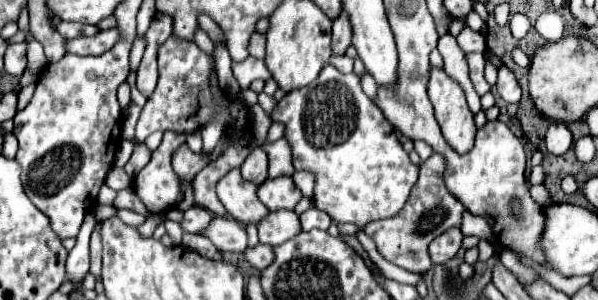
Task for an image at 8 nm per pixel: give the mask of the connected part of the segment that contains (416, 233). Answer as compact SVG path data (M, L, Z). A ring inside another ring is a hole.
M432 154L426 162L420 164L420 178L412 188L410 198L406 200L406 206L390 220L378 220L378 222L370 222L364 226L366 236L370 236L376 246L378 252L392 264L422 274L426 270L432 268L430 262L430 254L428 254L428 244L440 236L442 232L446 232L448 228L456 226L460 228L462 224L462 214L466 212L466 208L462 206L462 202L458 202L458 198L454 198L450 194L450 190L446 190L444 184L444 164L446 160L442 158L442 154Z

